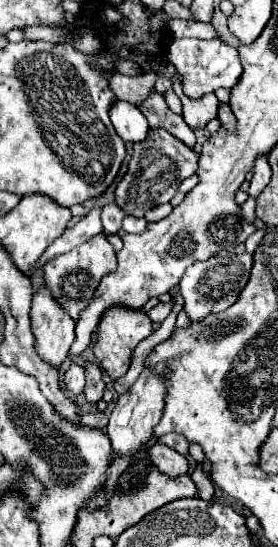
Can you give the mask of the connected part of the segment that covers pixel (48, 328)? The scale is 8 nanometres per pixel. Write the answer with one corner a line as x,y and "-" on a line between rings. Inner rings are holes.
46,285
34,293
30,315
38,355
52,365
62,365
74,341
74,319
50,297

